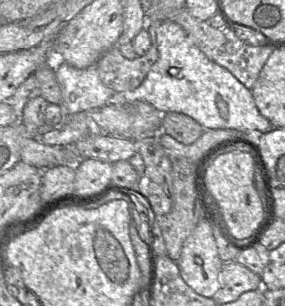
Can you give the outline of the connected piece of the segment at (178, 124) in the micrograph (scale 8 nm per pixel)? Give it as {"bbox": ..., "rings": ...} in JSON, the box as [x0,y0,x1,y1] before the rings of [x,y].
{"bbox":[161,112,204,145],"rings":[[[167,112],[162,113],[161,132],[181,144],[191,145],[203,135],[204,127],[186,114]]]}

